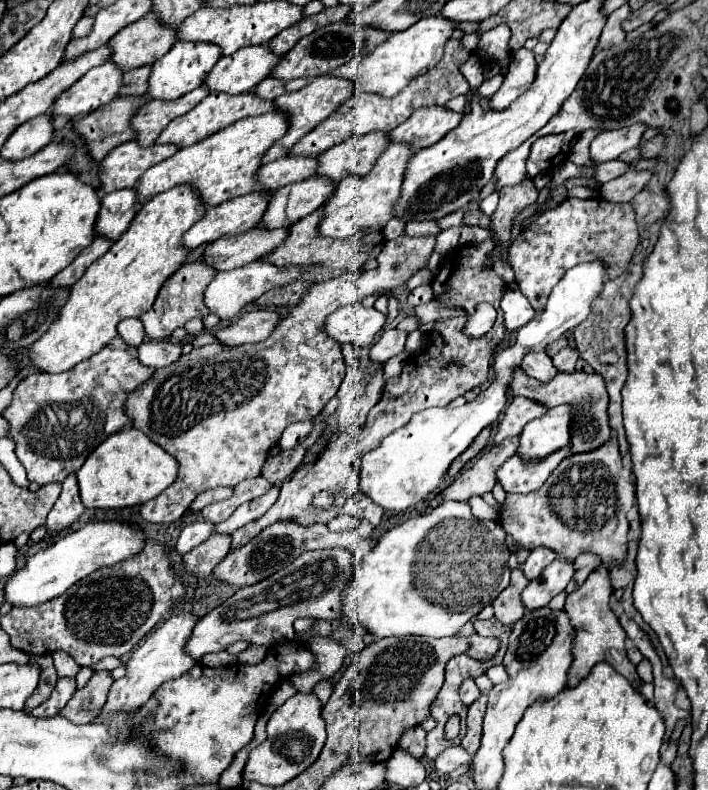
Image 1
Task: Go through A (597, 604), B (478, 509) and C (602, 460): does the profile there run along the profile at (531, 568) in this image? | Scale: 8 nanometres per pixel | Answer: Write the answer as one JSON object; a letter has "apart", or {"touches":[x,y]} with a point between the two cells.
{"A":"apart","B":"apart","C":{"touches":[547,548]}}

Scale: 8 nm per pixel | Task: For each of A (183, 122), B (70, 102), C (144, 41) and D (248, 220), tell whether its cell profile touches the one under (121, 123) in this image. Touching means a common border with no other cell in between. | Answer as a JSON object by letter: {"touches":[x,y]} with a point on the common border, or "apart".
{"A":"apart","B":{"touches":[96,108]},"C":"apart","D":"apart"}

